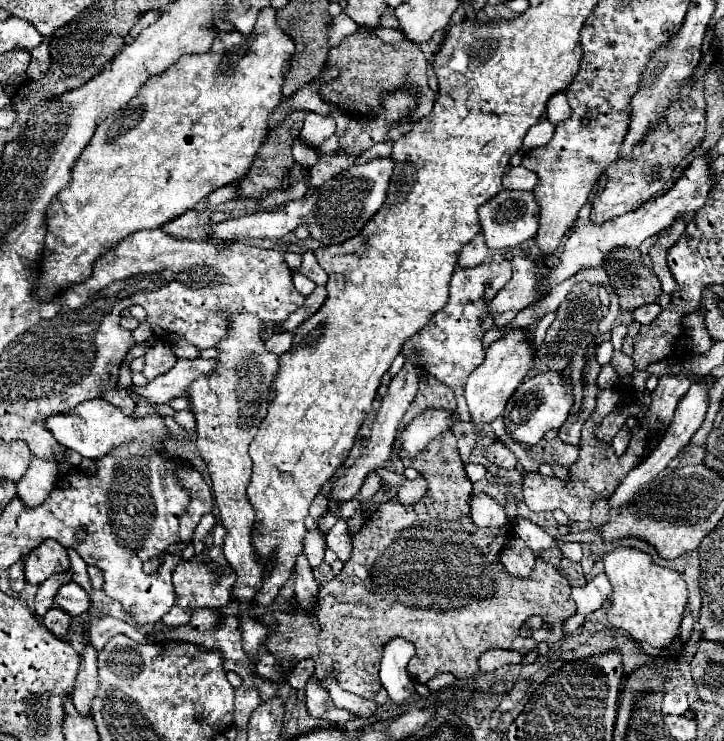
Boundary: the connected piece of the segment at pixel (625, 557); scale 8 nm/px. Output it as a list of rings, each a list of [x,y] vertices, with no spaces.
[[[618,546],[602,554],[604,572],[612,584],[612,606],[608,620],[612,626],[626,630],[638,642],[648,642],[654,648],[668,646],[676,636],[686,608],[686,582],[680,572],[664,568],[644,550]]]

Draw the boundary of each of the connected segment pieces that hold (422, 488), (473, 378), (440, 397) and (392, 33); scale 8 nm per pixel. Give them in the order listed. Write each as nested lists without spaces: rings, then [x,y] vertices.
[[[416,478],[416,480],[406,480],[400,488],[398,488],[398,502],[402,506],[412,506],[418,500],[422,500],[422,496],[426,496],[426,480],[424,478]]]
[[[526,330],[508,332],[502,340],[488,346],[484,362],[470,374],[464,388],[464,398],[470,410],[470,422],[476,426],[476,430],[482,430],[486,424],[496,420],[504,412],[508,398],[514,394],[526,372],[532,368],[532,358],[534,350],[530,346],[530,336],[526,334]]]
[[[422,374],[422,376],[420,376],[418,394],[416,394],[414,402],[410,404],[408,412],[404,414],[404,418],[402,418],[402,422],[400,422],[398,428],[406,426],[406,424],[412,420],[414,414],[418,414],[418,412],[422,412],[422,410],[426,410],[426,408],[430,408],[430,406],[448,408],[448,410],[454,414],[454,418],[456,418],[456,420],[459,419],[454,392],[450,392],[450,388],[446,388],[446,384],[434,380],[430,374]]]
[[[376,26],[376,35],[384,42],[394,43],[399,41],[408,41],[406,36],[398,29],[387,29]]]

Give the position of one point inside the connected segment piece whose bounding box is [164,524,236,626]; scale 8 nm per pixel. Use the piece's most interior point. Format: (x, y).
(205, 582)

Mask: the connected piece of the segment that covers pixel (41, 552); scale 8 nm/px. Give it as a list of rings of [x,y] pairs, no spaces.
[[[44,540],[38,548],[34,548],[34,552],[26,556],[26,564],[24,564],[26,580],[30,584],[40,584],[50,574],[56,574],[68,568],[70,568],[68,552],[56,540]]]

